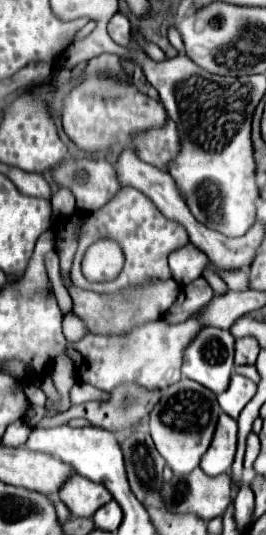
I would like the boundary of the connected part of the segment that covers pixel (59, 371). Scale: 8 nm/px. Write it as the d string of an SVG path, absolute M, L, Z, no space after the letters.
M55 360L53 364L53 372L51 372L51 380L59 392L59 400L55 404L55 408L59 412L67 412L71 408L71 400L69 400L69 392L73 388L73 384L77 382L75 376L75 368L71 364L71 360Z

